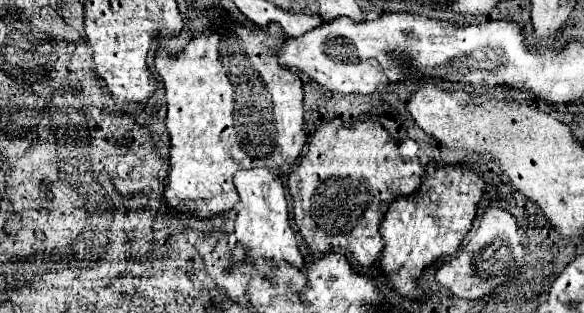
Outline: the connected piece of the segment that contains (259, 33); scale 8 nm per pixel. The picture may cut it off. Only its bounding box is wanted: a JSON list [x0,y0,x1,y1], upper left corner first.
[155,21,305,219]

